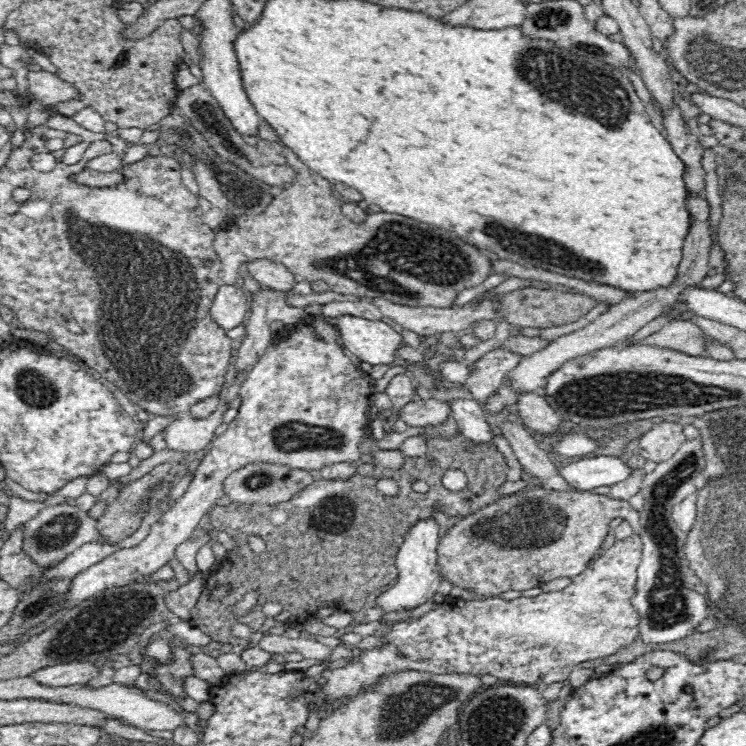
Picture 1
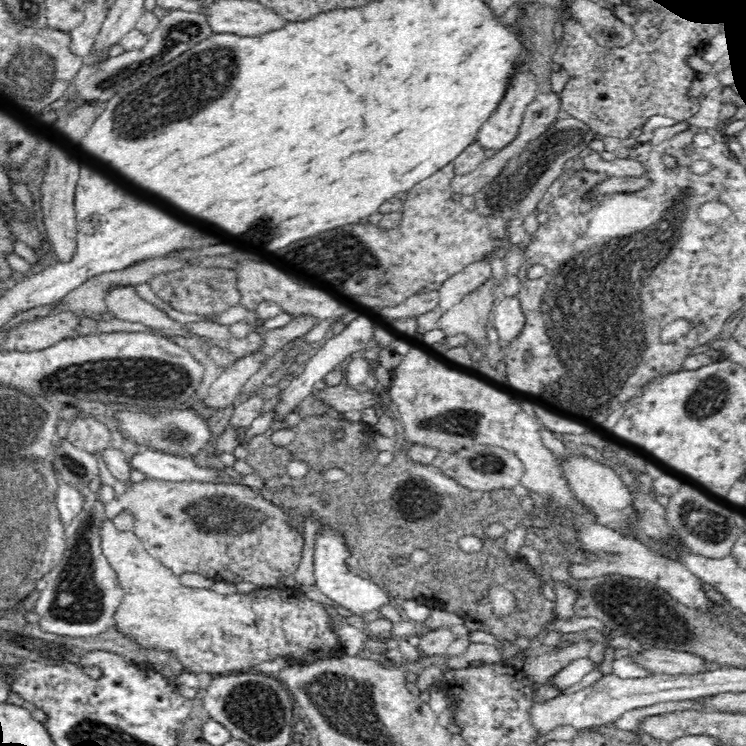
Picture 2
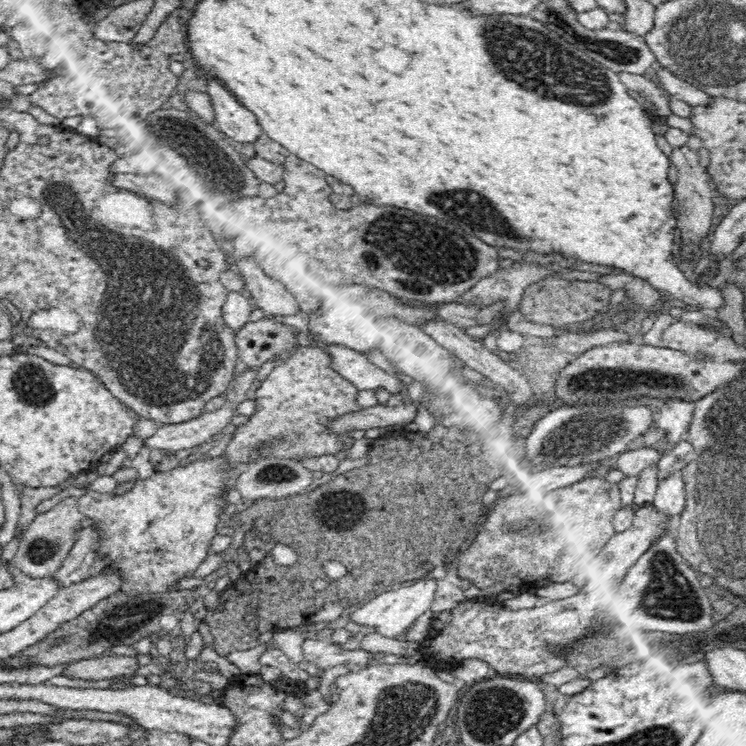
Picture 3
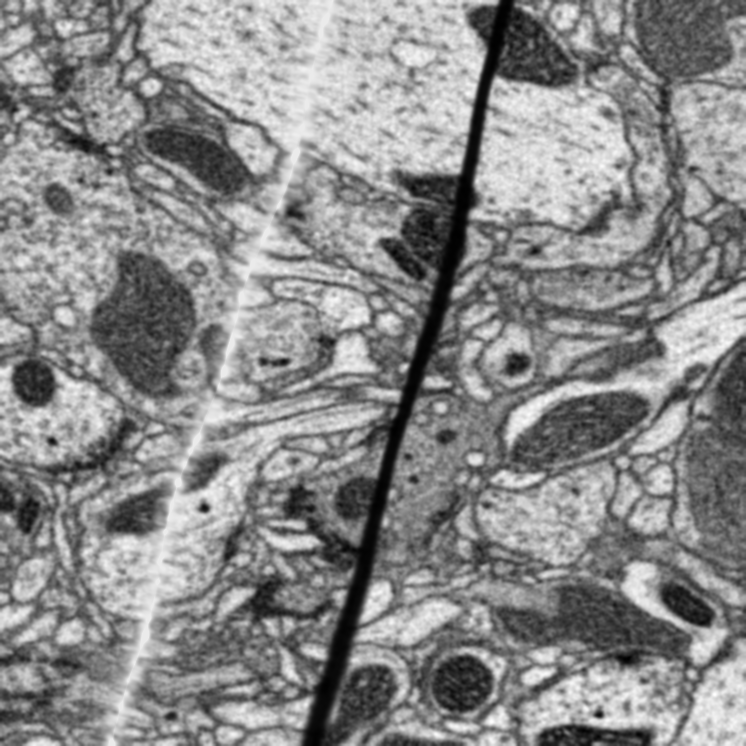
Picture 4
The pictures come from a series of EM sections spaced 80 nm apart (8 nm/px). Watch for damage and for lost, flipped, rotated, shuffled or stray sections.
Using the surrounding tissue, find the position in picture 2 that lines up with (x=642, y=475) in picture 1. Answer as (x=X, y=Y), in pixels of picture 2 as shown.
(x=107, y=468)

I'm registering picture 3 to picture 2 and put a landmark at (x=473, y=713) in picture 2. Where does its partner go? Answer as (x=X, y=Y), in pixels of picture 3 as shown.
(x=278, y=721)

